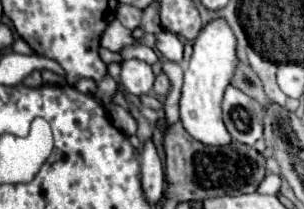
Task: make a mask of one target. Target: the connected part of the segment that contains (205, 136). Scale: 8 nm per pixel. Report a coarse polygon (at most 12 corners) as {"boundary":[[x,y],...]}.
{"boundary":[[225,19],[193,43],[181,123],[205,145],[229,145],[221,101],[237,67]]}

